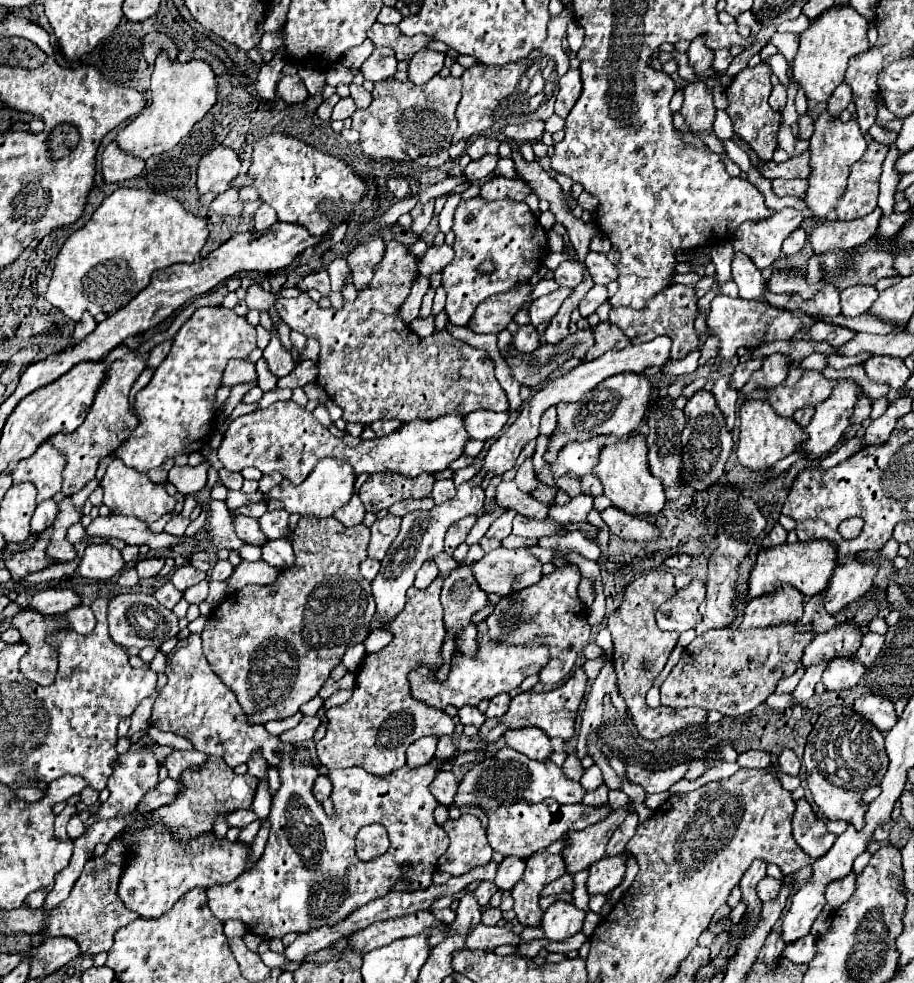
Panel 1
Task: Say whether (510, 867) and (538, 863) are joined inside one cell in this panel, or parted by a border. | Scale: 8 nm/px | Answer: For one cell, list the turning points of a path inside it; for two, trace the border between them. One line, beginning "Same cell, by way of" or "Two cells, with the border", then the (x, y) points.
Two cells, with the border (511, 891), (513, 886), (523, 877), (526, 866), (525, 859)

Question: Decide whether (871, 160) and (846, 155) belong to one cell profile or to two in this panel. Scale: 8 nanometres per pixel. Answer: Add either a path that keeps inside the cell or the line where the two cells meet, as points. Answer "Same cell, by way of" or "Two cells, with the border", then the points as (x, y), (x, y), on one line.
Two cells, with the border (834, 214), (845, 193), (850, 167), (857, 160), (861, 159), (868, 145)

